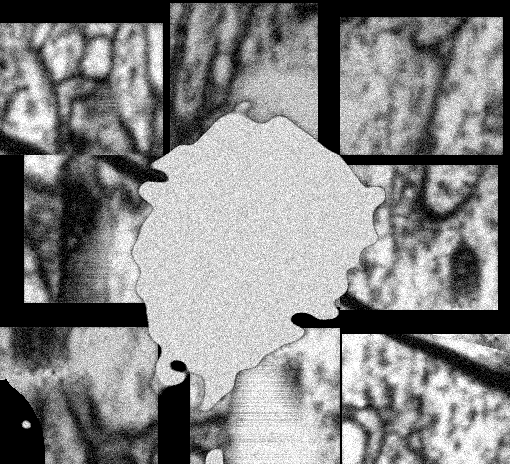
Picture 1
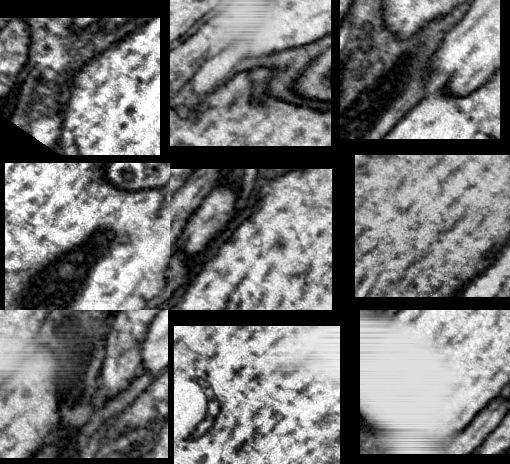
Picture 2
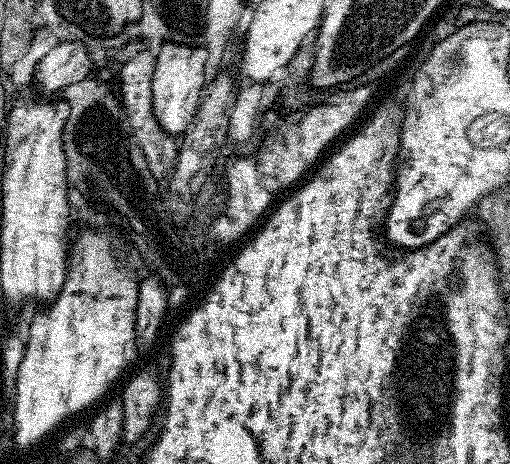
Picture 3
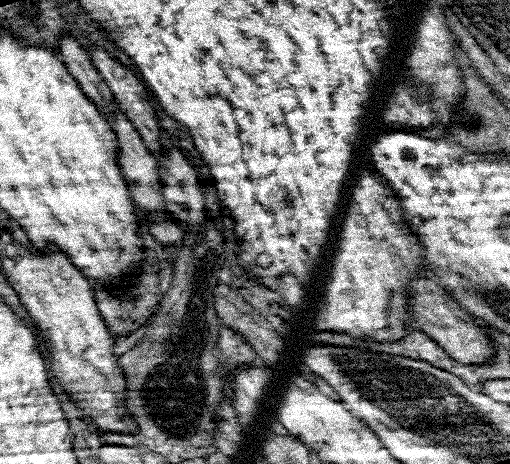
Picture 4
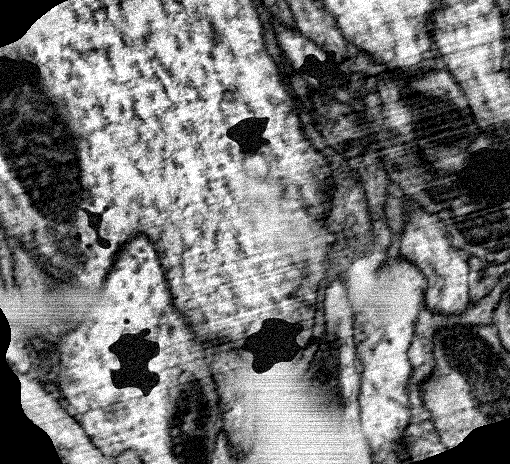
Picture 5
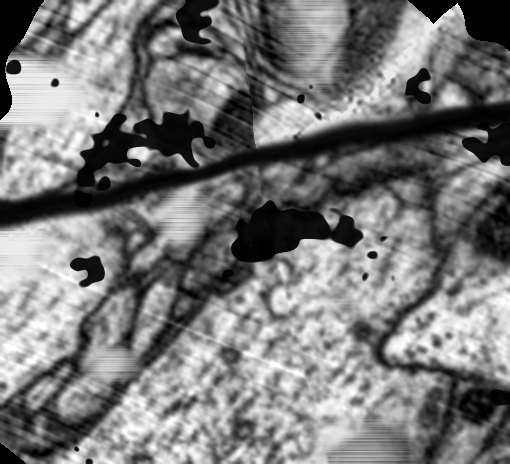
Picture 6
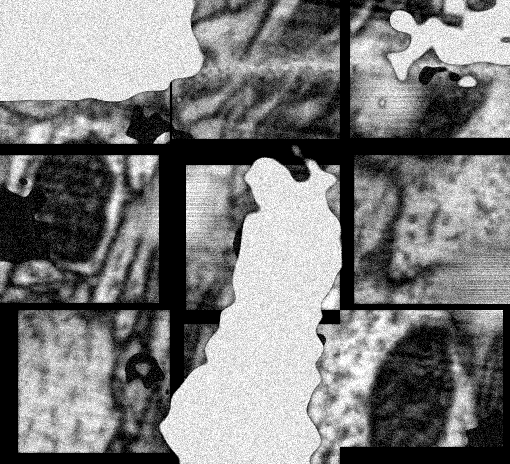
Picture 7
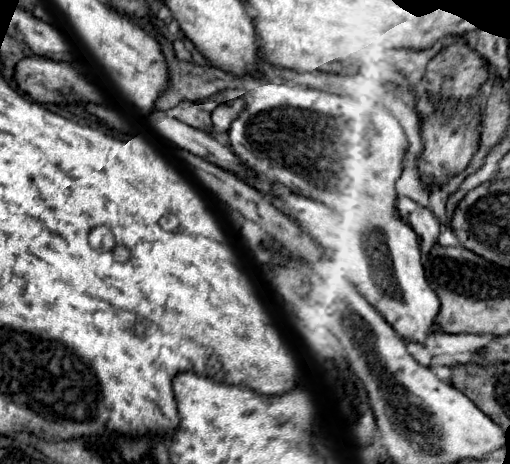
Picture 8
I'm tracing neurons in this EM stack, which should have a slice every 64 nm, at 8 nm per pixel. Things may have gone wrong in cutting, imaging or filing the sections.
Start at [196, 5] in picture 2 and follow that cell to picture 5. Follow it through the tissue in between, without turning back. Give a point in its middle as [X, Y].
[424, 244]

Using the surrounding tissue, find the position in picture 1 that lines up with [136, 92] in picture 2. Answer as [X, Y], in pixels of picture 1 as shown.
[332, 454]

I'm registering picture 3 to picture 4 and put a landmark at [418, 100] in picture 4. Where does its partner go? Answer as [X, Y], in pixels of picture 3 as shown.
[447, 276]

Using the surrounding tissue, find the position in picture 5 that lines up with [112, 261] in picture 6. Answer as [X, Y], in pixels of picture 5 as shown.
[358, 24]

